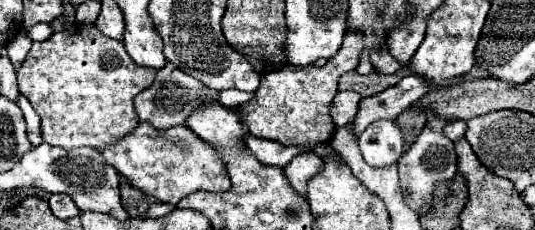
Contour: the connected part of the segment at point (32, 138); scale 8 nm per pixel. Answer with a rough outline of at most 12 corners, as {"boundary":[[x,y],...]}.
{"boundary":[[23,94],[17,106],[25,118],[29,142],[39,146],[41,122]]}

